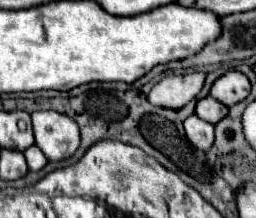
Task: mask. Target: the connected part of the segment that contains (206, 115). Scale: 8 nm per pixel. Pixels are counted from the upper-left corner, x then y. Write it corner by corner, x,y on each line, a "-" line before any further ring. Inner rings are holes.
209,95
209,97
205,97
205,99
201,99
201,101
197,103
195,113
197,113
203,121
209,121
209,123
215,125
215,123
219,123
219,121
229,113
229,107

